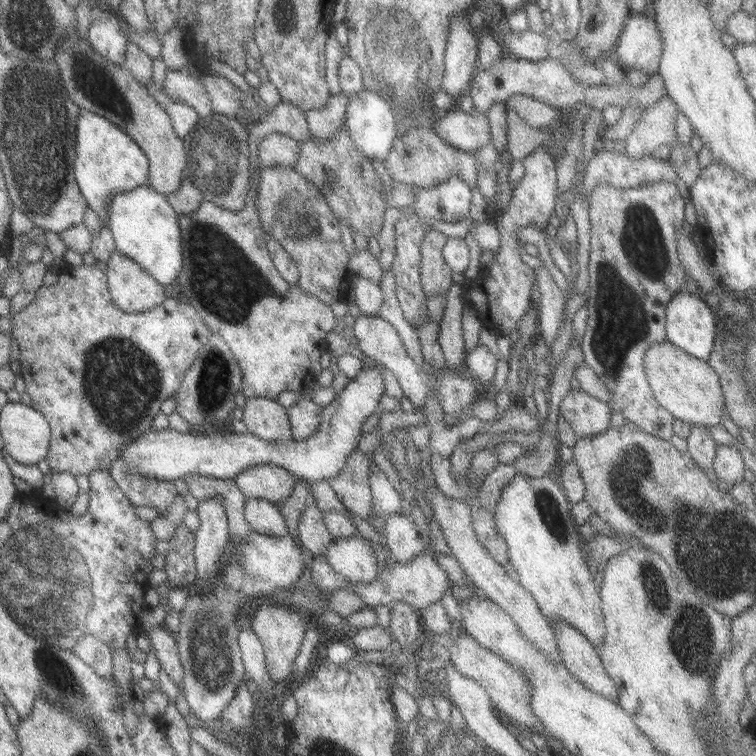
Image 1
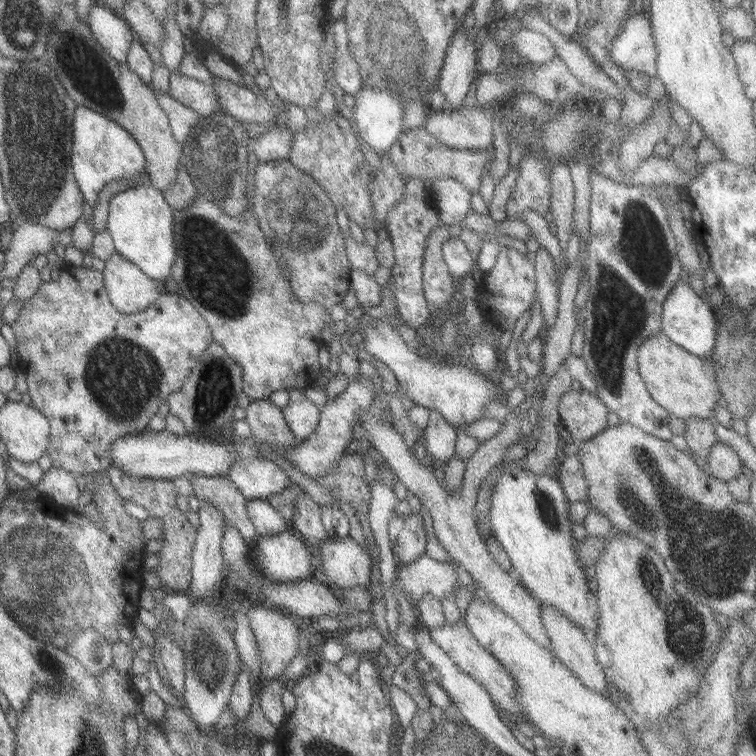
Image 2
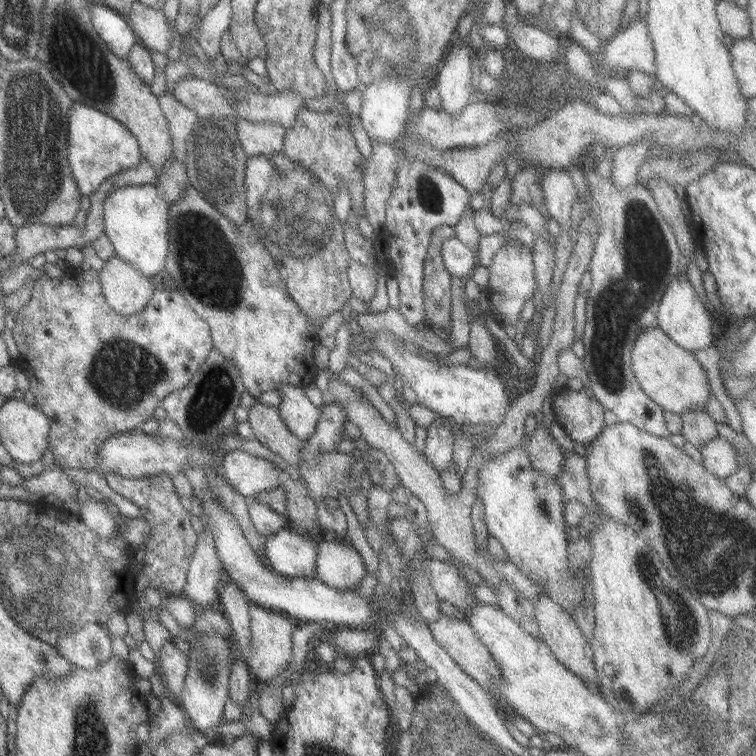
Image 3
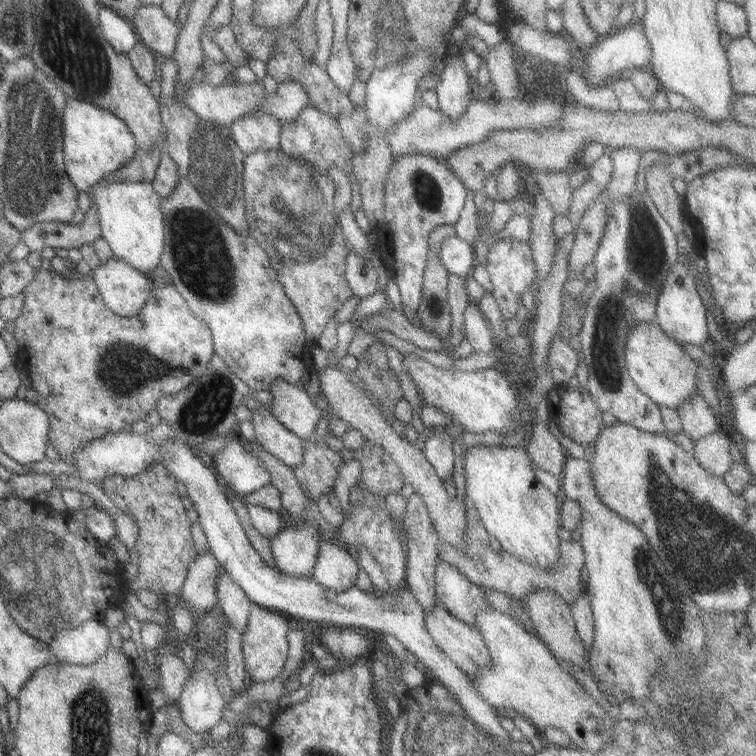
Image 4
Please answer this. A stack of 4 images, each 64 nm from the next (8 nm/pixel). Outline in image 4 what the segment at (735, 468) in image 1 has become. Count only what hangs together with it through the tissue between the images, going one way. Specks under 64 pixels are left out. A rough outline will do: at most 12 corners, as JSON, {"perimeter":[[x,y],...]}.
{"perimeter":[[715,434],[693,440],[693,458],[707,474],[723,478],[735,464],[731,438]]}

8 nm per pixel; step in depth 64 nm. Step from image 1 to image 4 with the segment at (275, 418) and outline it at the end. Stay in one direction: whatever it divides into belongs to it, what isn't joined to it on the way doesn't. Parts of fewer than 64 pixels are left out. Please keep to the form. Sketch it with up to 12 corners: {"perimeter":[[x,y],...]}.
{"perimeter":[[269,410],[251,416],[255,442],[291,470],[303,460],[303,440]]}

